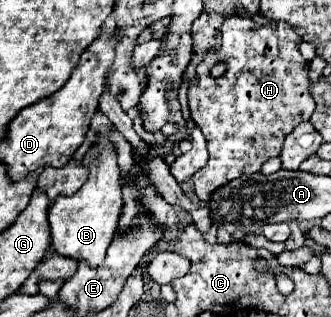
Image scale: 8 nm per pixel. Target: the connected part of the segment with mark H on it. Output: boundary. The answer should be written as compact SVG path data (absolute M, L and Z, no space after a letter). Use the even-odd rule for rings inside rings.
M229 17L221 25L221 35L221 49L211 51L209 57L203 59L203 63L197 67L199 83L197 87L189 89L191 119L201 127L209 151L207 165L193 175L195 193L201 201L209 201L209 195L217 187L241 177L243 173L259 171L267 159L277 157L281 153L285 137L293 131L293 127L297 127L297 123L301 121L309 121L315 111L315 101L309 91L309 61L305 61L299 51L299 43L303 39L297 33L297 27L285 21L273 21L265 27L251 29L245 17ZM221 61L227 65L227 71L221 77L211 77L209 69Z

